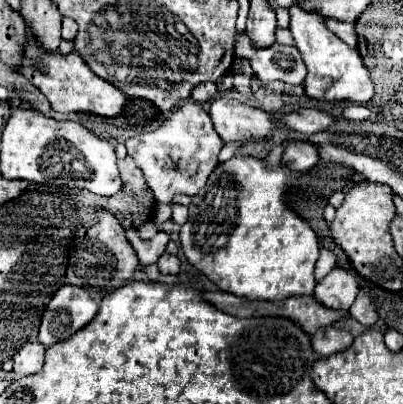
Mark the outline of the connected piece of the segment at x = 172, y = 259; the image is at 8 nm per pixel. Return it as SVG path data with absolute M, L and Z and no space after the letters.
M163 254L161 258L159 258L159 272L161 274L179 274L179 258L177 256L173 256L173 254Z

